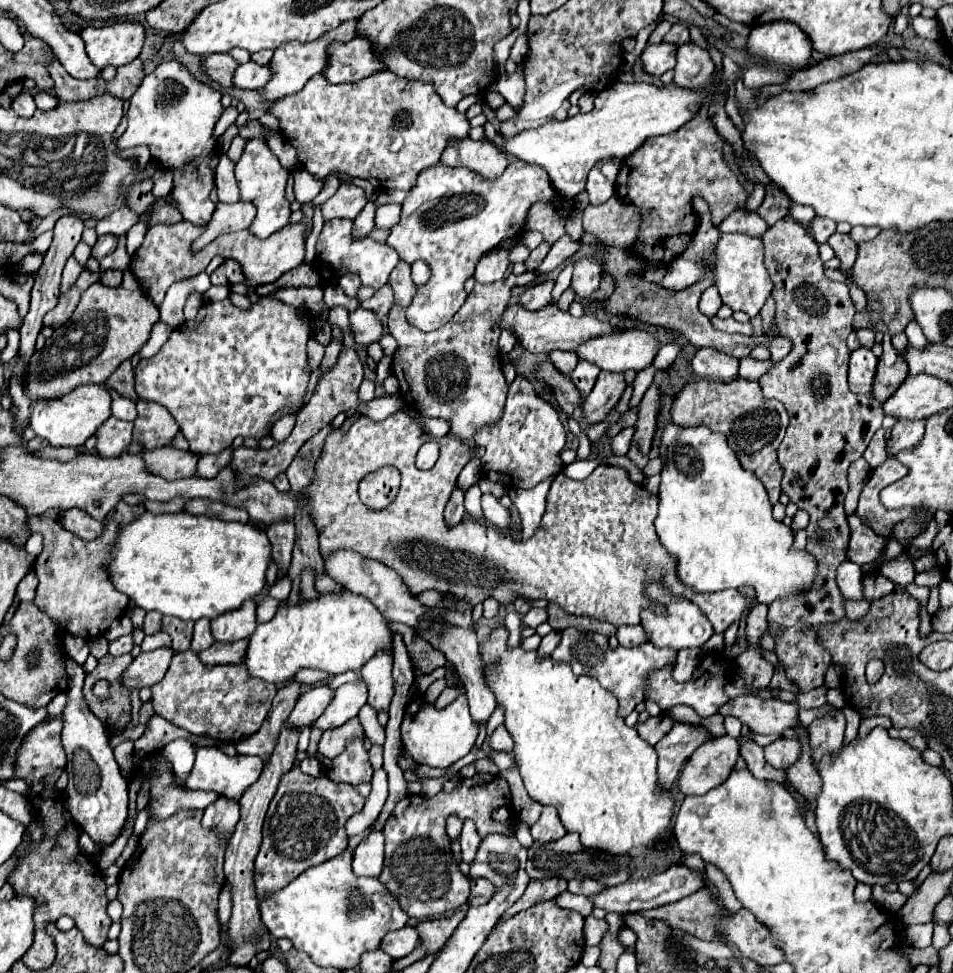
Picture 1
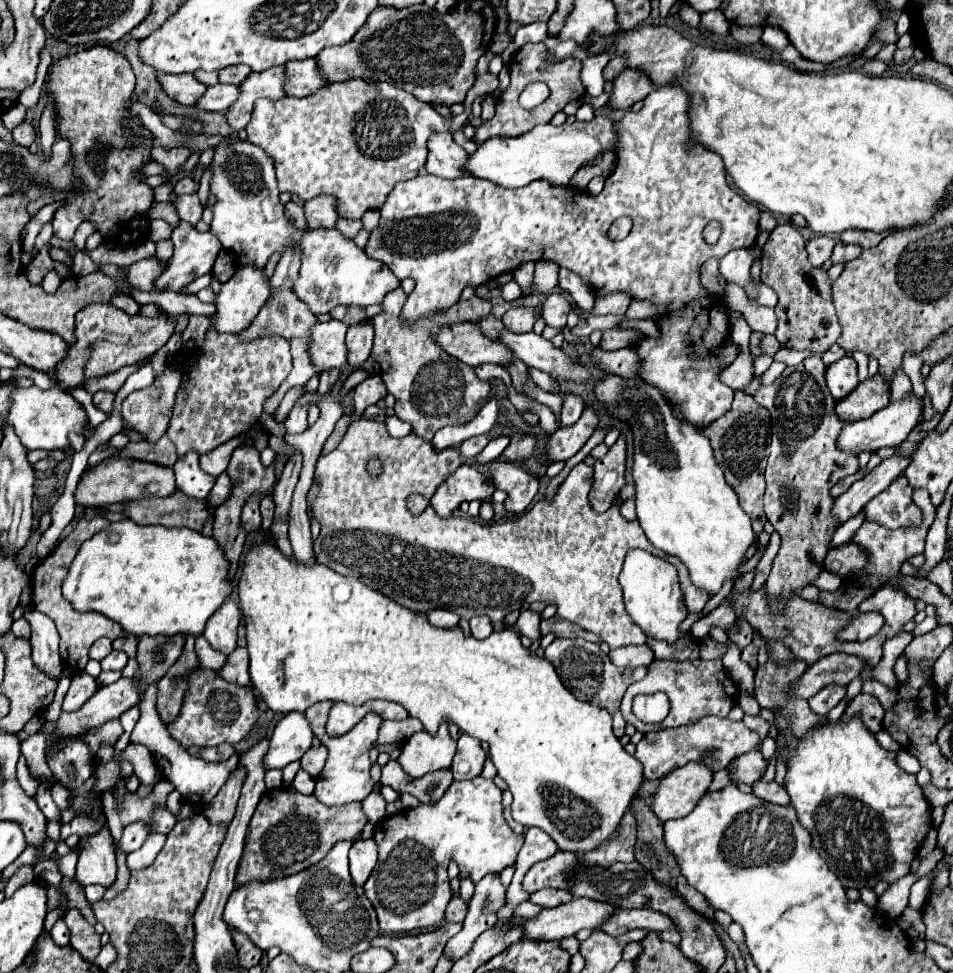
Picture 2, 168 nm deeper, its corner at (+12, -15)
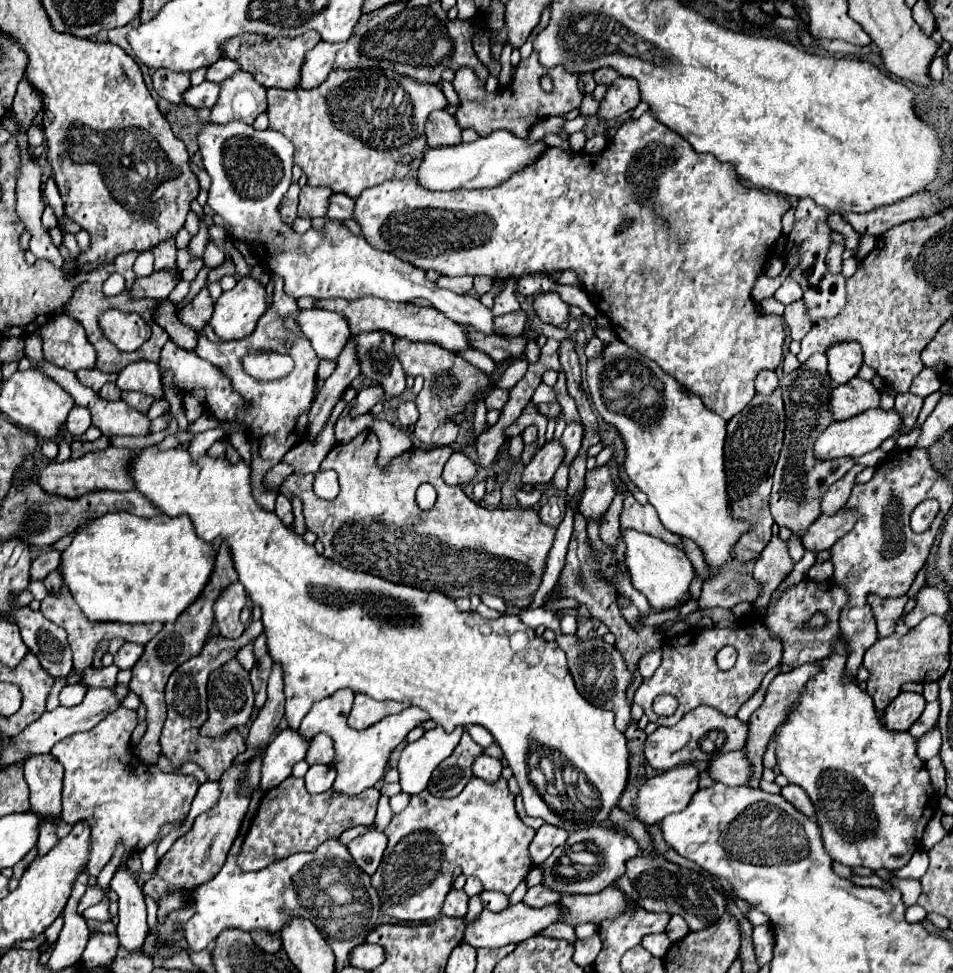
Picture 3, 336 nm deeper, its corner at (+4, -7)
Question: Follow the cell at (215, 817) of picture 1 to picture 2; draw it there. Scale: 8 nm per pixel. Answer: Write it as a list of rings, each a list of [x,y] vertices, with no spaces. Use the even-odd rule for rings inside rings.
[[[238,767],[232,773],[232,777],[228,779],[228,783],[220,789],[216,799],[212,799],[212,803],[202,809],[204,817],[208,817],[210,823],[224,823],[224,825],[228,825],[232,821],[232,815],[236,813],[236,803],[238,803],[238,795],[240,795],[244,777],[246,777],[244,769]]]

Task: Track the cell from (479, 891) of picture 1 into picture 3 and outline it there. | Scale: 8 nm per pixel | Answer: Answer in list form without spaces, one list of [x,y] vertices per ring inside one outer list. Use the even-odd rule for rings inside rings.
[[[450,889],[450,893],[446,895],[444,899],[444,905],[442,905],[442,915],[446,917],[466,917],[468,913],[468,895],[464,891],[456,891],[456,889]]]

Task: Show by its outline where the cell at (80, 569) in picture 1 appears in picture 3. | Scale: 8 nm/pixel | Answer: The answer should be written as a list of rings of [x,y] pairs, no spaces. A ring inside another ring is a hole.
[[[64,587],[62,589],[62,595],[54,597],[54,595],[48,595],[44,601],[42,601],[42,607],[40,611],[56,625],[64,627],[68,631],[68,643],[72,647],[72,653],[74,653],[74,667],[76,669],[86,669],[92,665],[92,659],[94,659],[94,651],[98,649],[100,641],[110,641],[114,637],[122,637],[124,641],[132,641],[132,643],[138,643],[138,645],[144,645],[148,643],[148,639],[152,639],[152,635],[156,635],[164,623],[148,623],[148,625],[124,625],[124,623],[90,623],[88,617],[80,611],[80,607],[76,607],[72,595],[68,593],[68,589]]]

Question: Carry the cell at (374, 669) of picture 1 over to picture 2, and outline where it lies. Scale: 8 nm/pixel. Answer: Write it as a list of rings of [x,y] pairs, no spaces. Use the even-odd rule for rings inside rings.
[[[321,701],[315,703],[306,711],[306,717],[308,717],[308,721],[310,721],[312,729],[314,729],[314,735],[322,741],[322,745],[328,747],[328,758],[324,769],[315,779],[314,797],[318,801],[322,801],[324,805],[346,805],[346,803],[354,803],[354,801],[366,799],[370,795],[370,791],[374,789],[374,781],[370,777],[368,751],[376,743],[376,733],[378,733],[378,727],[380,727],[382,719],[376,713],[368,713],[348,733],[338,737],[338,739],[332,739],[332,737],[324,735],[326,715],[328,715],[328,709],[332,705],[332,701]]]

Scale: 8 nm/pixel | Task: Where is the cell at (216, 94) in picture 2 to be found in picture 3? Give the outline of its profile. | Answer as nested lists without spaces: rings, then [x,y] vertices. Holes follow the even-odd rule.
[[[204,81],[204,83],[184,91],[184,103],[188,103],[190,107],[196,107],[196,109],[202,109],[202,107],[210,109],[218,99],[218,91],[220,91],[218,83]]]

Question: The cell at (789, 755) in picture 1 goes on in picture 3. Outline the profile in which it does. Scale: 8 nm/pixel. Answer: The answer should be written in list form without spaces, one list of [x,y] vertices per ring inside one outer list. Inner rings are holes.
[[[744,751],[724,753],[712,759],[712,763],[708,763],[710,777],[724,785],[746,785],[750,771],[752,771],[752,765]]]

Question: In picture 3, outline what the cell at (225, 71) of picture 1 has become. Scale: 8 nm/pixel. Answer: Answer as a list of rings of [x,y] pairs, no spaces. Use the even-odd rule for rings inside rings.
[[[156,69],[152,75],[152,85],[162,99],[170,103],[180,103],[182,93],[190,87],[190,75],[168,71],[168,69]]]

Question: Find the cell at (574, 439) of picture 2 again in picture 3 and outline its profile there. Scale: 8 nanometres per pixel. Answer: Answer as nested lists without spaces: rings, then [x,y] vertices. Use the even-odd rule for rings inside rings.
[[[550,441],[546,443],[534,459],[524,467],[522,471],[522,485],[540,485],[540,483],[550,483],[558,465],[564,459],[564,447],[560,441]]]

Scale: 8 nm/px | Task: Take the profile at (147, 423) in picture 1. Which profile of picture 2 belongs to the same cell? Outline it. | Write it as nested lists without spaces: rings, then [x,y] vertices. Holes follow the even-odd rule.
[[[168,367],[160,379],[154,381],[152,387],[130,393],[122,403],[122,419],[134,431],[144,435],[144,441],[156,443],[170,419],[170,411],[174,407],[174,395],[180,385],[182,369]]]

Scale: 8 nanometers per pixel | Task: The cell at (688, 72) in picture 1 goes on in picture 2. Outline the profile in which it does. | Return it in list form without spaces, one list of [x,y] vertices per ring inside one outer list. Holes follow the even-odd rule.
[[[674,81],[652,91],[644,99],[644,107],[640,111],[628,111],[624,115],[618,125],[620,141],[616,149],[616,169],[606,179],[602,203],[600,197],[588,195],[580,189],[550,187],[544,181],[528,183],[528,187],[520,189],[504,189],[492,181],[476,177],[442,179],[420,175],[416,179],[398,183],[382,205],[380,223],[370,233],[364,251],[368,257],[386,263],[400,279],[414,279],[416,287],[400,311],[400,321],[414,325],[416,321],[444,313],[448,307],[452,307],[452,303],[458,301],[464,287],[484,285],[500,273],[516,269],[526,261],[540,261],[548,257],[548,261],[578,273],[584,283],[588,283],[600,295],[624,291],[634,299],[648,299],[656,303],[660,313],[654,317],[654,321],[658,323],[662,337],[658,341],[644,337],[636,343],[642,361],[640,377],[660,387],[668,395],[670,403],[680,405],[684,417],[688,417],[692,425],[704,427],[722,417],[730,409],[734,391],[718,381],[718,371],[724,365],[718,363],[714,355],[720,351],[724,337],[728,337],[730,321],[726,315],[722,315],[722,297],[708,297],[700,289],[698,271],[700,265],[712,255],[722,257],[732,249],[754,245],[760,211],[726,185],[726,169],[720,155],[702,145],[692,145],[688,105],[690,95],[686,95],[684,87]],[[622,215],[630,217],[634,225],[624,241],[614,241],[608,237],[608,229],[614,219]],[[708,221],[718,221],[722,225],[722,235],[716,245],[708,245],[702,237],[702,229]],[[686,347],[700,353],[704,363],[692,363]]]

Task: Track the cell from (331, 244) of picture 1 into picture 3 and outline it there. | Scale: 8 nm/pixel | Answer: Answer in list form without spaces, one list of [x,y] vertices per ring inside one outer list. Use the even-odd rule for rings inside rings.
[[[244,121],[224,125],[204,125],[198,133],[202,165],[212,179],[208,205],[224,221],[232,225],[232,237],[244,241],[260,259],[262,265],[284,279],[286,295],[332,299],[342,297],[348,301],[364,295],[374,295],[386,301],[412,303],[414,299],[428,299],[432,305],[460,325],[472,325],[482,333],[492,335],[494,315],[472,295],[458,295],[448,289],[436,287],[426,279],[426,271],[404,263],[392,253],[378,251],[368,245],[364,237],[352,235],[340,221],[326,221],[324,233],[310,229],[306,235],[296,233],[280,219],[278,205],[286,195],[292,181],[292,143],[276,131],[256,131]]]

